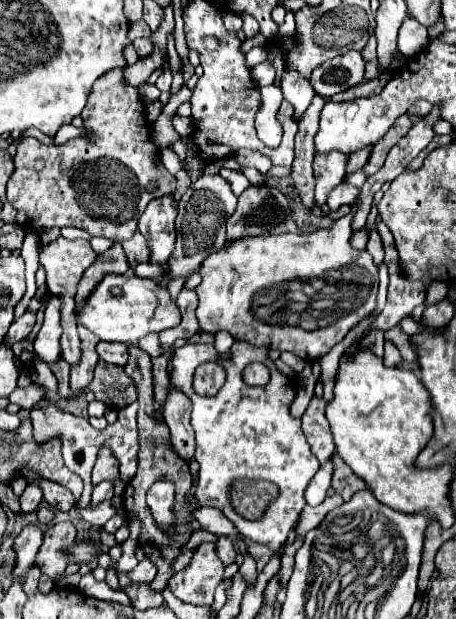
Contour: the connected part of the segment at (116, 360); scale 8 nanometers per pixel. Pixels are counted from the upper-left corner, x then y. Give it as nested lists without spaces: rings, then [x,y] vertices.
[[[98,342],[98,354],[102,360],[106,360],[108,364],[116,364],[122,366],[128,362],[128,346],[121,342]]]

